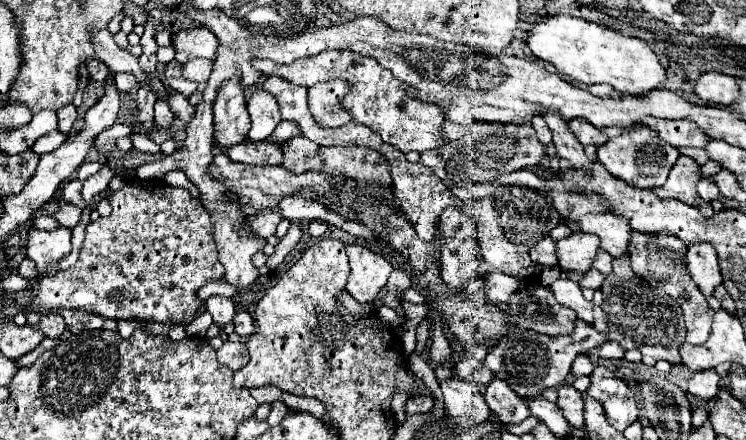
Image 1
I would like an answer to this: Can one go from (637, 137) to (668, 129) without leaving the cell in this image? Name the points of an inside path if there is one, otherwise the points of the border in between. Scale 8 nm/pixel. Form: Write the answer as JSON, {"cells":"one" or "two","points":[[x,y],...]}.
{"cells":"two","points":[[636,124],[649,128],[655,132],[659,139],[674,145],[678,149]]}

